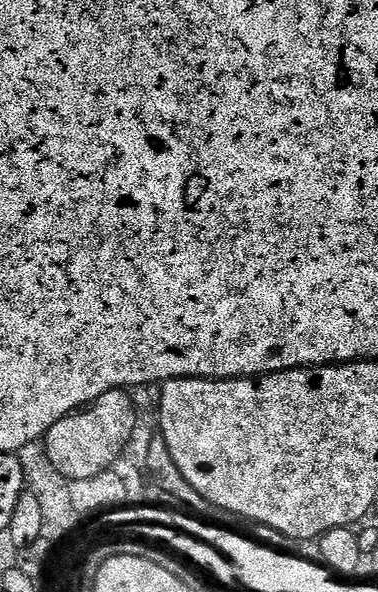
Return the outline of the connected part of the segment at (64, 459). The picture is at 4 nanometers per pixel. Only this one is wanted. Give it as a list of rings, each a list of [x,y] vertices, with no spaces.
[[[118,390],[103,394],[95,403],[72,416],[65,416],[43,438],[47,458],[68,481],[93,479],[114,467],[121,451],[129,444],[137,428],[137,408],[128,391]]]

